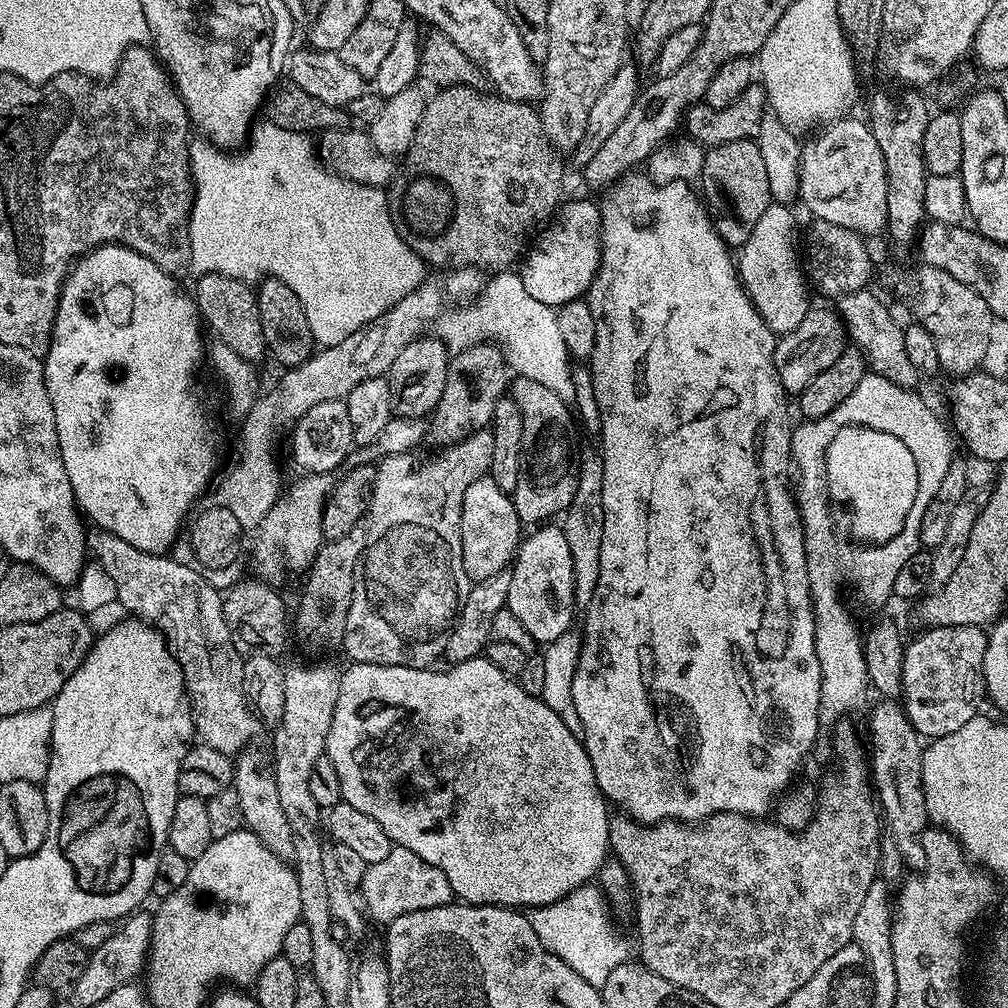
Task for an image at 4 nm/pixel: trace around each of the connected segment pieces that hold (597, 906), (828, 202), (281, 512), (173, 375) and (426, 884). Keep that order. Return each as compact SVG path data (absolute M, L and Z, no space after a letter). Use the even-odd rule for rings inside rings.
M589 882L582 890L571 892L558 902L531 909L527 918L530 926L534 926L534 934L538 934L538 942L542 942L550 954L562 958L570 970L586 978L590 986L599 989L615 968L630 960L627 942L608 921L608 908L610 904L603 891L595 883Z
M848 119L825 123L813 140L803 141L798 200L808 207L809 217L871 238L879 232L881 235L888 222L886 164L882 162L882 150L878 150L878 142L874 142L871 127L863 119Z
M304 474L283 489L275 506L262 518L254 541L255 575L265 582L276 582L284 572L284 564L296 570L306 570L314 562L318 550L325 544L322 530L324 503L332 490L333 477L328 474Z
M103 244L101 248L96 248L92 252L80 257L75 264L72 265L68 277L64 280L64 289L60 291L60 301L58 302L58 310L56 311L56 321L54 322L54 330L52 331L52 341L48 347L48 355L43 357L44 365L44 381L46 382L46 390L50 394L50 406L54 406L54 426L58 426L58 446L62 450L62 462L66 466L66 478L70 478L70 486L76 495L76 503L83 515L96 523L97 529L113 532L118 538L122 538L122 542L130 542L130 546L134 546L143 552L155 552L164 554L169 551L175 540L181 535L182 529L185 527L186 521L192 511L193 504L204 495L206 489L213 483L216 472L216 444L212 441L212 424L208 421L208 412L204 409L204 404L200 401L200 396L196 393L196 371L200 368L200 363L206 360L206 344L204 348L204 336L200 333L202 329L202 321L200 312L196 309L195 299L191 295L188 296L182 289L176 285L177 281L169 276L167 272L163 272L158 266L154 266L154 262L150 262L150 258L142 258L142 254L138 254L129 248L123 248L120 244Z
M395 846L390 850L390 854L386 854L386 858L382 858L382 862L367 865L358 892L367 915L371 919L373 916L380 926L387 926L394 918L402 918L402 914L410 914L414 910L426 910L434 906L446 906L454 900L450 878L446 878L446 874L442 874L438 866L430 866L430 862L422 862L422 858L414 854L414 850Z

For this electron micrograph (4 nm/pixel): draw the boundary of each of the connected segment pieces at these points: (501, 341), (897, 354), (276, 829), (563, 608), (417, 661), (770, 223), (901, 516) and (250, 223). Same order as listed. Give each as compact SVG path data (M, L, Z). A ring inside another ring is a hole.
M500 270L493 276L496 277L493 280L491 277L485 283L484 291L475 297L476 304L456 308L453 312L445 311L439 317L439 338L453 353L475 344L495 342L516 376L534 378L534 382L542 382L547 388L552 388L554 394L558 394L558 398L565 400L569 406L574 405L573 361L566 350L566 342L562 342L555 311L538 302L538 298L530 298L515 271Z
M861 290L841 296L838 304L838 315L846 329L847 339L864 355L865 365L875 375L885 376L890 382L911 389L912 383L918 380L918 374L906 358L904 328L896 325L896 320L888 313L887 306L872 293L872 290Z
M241 751L234 760L234 786L242 805L244 827L253 832L262 846L271 850L279 860L291 861L296 855L294 834L290 830L290 821L282 811L282 801L278 798L273 765L267 755L264 757L260 752L250 751Z
M552 522L545 523L523 537L519 548L516 549L516 559L511 565L510 590L508 591L508 603L506 607L522 626L526 626L526 634L537 645L547 646L558 638L558 634L566 634L568 628L573 627L572 615L576 612L578 597L574 590L574 558L570 558L570 546L566 542L566 534L563 527L552 525Z
M476 430L443 451L441 456L425 464L412 465L407 455L385 456L376 464L372 504L366 517L366 543L342 641L349 661L431 668L437 663L436 659L439 661L443 657L448 636L460 617L460 607L466 602L473 585L462 566L462 498L466 498L466 486L470 486L470 482L489 475L490 458L494 458L494 438L491 431Z
M771 203L754 222L750 238L738 248L738 271L740 285L752 300L752 305L762 314L766 326L777 334L794 330L810 311L809 285L802 267L802 256L796 253L796 216L787 204ZM740 252L740 256L739 256Z
M860 425L844 427L832 440L826 450L825 474L829 497L835 502L848 502L853 514L852 532L866 544L884 544L894 534L903 530L910 508L914 504L914 497L918 490L918 470L914 456L907 449L904 442L899 441L892 434L864 428Z
M264 118L253 123L246 147L240 150L245 150L245 152L237 151L233 154L231 151L216 147L207 138L196 138L189 143L188 163L190 168L196 172L196 182L199 185L200 193L200 200L197 201L195 216L192 220L190 268L191 271L196 271L197 277L205 276L207 272L221 272L230 278L239 278L239 280L249 282L259 282L265 276L276 276L282 282L286 282L286 286L290 286L290 290L294 290L294 294L298 294L298 302L302 302L306 322L310 322L313 341L317 345L329 348L338 346L338 342L342 342L342 338L354 334L359 328L378 319L390 305L397 304L403 296L410 294L417 286L423 284L426 279L426 273L424 273L426 265L417 252L409 250L407 242L398 234L388 209L387 191L384 188L372 188L368 184L355 184L352 180L343 180L335 172L328 171L318 159L318 152L313 141L311 144L308 140L311 139L305 133L286 130L273 120Z

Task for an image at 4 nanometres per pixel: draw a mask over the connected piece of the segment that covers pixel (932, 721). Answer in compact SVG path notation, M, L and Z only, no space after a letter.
M946 626L945 628L928 628L917 638L916 641L909 643L904 650L904 661L902 662L902 707L905 714L910 718L916 733L922 738L935 738L954 734L954 730L959 730L961 726L966 726L970 718L974 718L981 711L980 699L985 699L984 691L984 659L986 658L986 646L988 645L988 632L984 628L975 628L974 626Z

